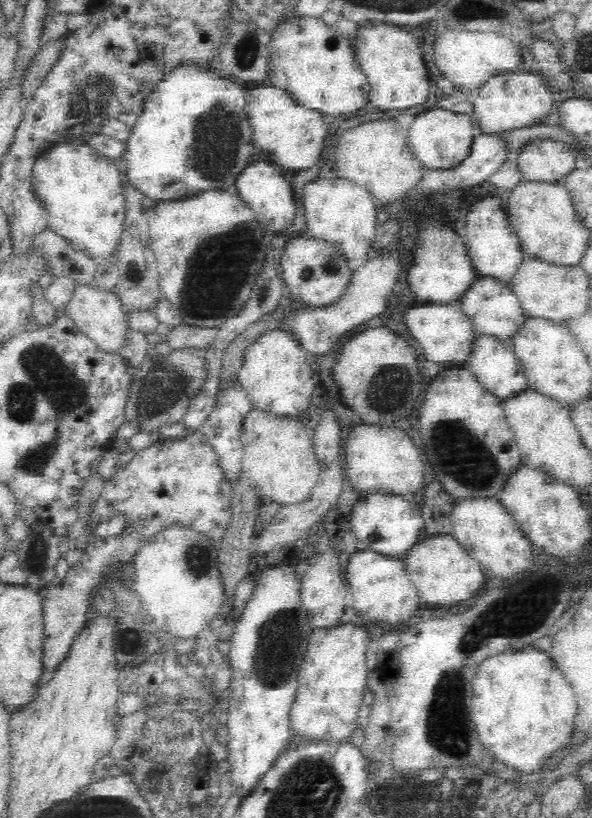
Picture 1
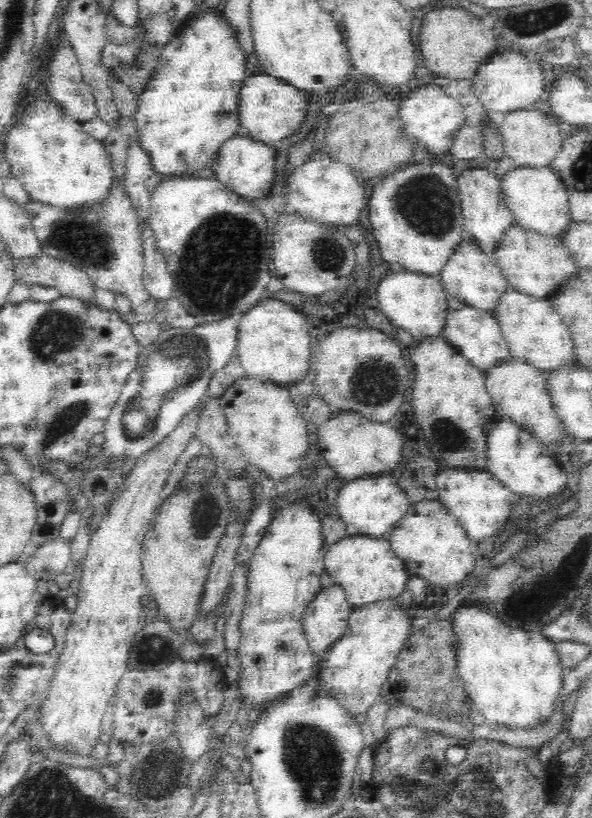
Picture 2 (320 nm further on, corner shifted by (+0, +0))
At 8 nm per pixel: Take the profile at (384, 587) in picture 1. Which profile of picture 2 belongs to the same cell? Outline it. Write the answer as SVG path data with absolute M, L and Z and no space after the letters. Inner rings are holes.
M348 536L330 546L325 553L325 572L331 582L344 589L347 601L356 607L380 600L394 600L404 592L409 574L390 547L386 538L354 538Z

